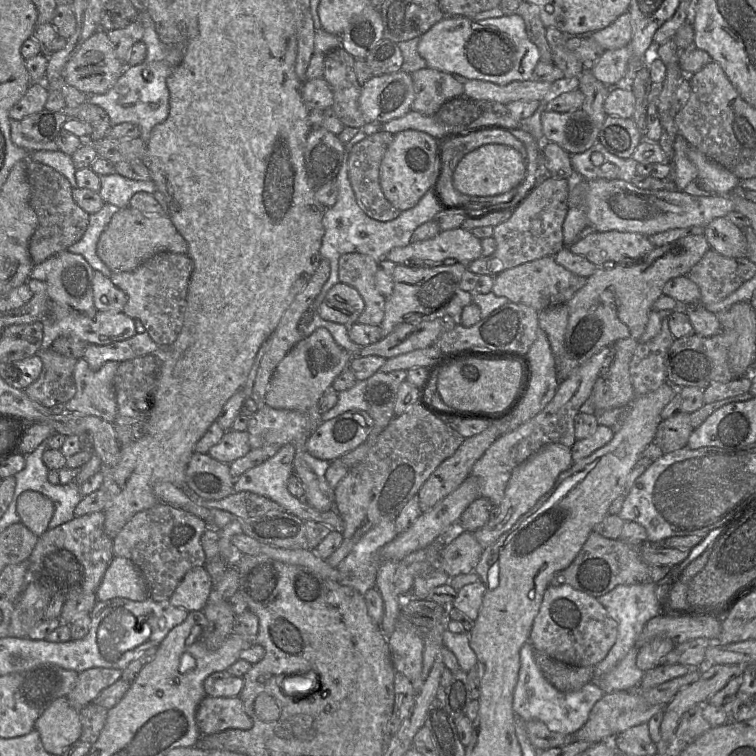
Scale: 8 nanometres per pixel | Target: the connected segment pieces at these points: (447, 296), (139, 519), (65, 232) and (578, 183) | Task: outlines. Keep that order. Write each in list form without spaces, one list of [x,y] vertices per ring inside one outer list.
[[[453,263],[443,264],[436,267],[422,267],[416,265],[396,265],[393,272],[393,290],[389,297],[385,297],[384,317],[379,325],[381,337],[387,336],[396,326],[403,323],[422,323],[437,318],[449,316],[456,325],[461,323],[461,313],[465,306],[472,304],[473,293],[460,288],[460,282],[467,264]]]
[[[160,501],[136,513],[125,524],[113,538],[113,552],[136,565],[145,580],[149,598],[169,601],[185,574],[194,567],[205,565],[201,536],[206,529],[207,523],[202,518]]]
[[[28,160],[26,174],[30,186],[30,205],[37,216],[37,228],[29,242],[31,260],[35,265],[78,242],[88,227],[89,214],[76,204],[69,181],[54,168]]]
[[[575,173],[573,180],[568,181],[568,209],[582,208],[586,214],[588,226],[592,226],[599,232],[616,230],[651,236],[675,228],[705,227],[713,219],[725,217],[734,210],[730,195],[694,196],[684,191],[647,190],[619,179],[588,181],[577,178]]]

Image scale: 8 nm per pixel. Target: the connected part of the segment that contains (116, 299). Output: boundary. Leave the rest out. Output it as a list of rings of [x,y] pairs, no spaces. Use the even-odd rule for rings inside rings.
[[[95,270],[92,287],[94,305],[98,311],[123,312],[123,308],[128,299],[127,295],[109,278]]]

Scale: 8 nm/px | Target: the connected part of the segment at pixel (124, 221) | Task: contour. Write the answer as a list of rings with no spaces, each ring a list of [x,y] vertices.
[[[130,206],[120,208],[112,216],[96,247],[97,256],[111,272],[133,271],[159,252],[187,254],[188,244],[167,215],[147,215]]]

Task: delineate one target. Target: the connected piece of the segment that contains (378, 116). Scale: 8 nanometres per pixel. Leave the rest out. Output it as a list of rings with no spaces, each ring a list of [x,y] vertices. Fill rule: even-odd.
[[[400,70],[367,80],[358,103],[365,123],[383,124],[409,112],[414,99],[411,74]]]

